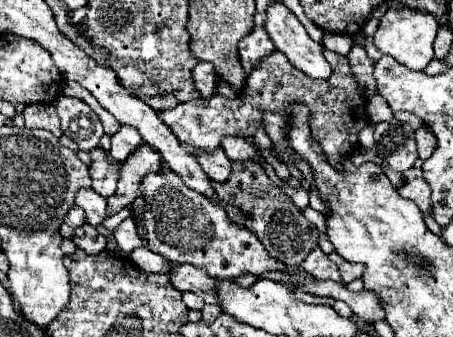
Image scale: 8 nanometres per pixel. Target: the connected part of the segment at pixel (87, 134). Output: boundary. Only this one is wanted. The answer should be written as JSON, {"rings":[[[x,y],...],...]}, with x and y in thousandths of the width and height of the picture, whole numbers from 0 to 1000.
{"rings":[[[128,282],[119,318],[137,365],[137,395],[146,407],[155,407],[181,448],[216,436],[221,407],[230,401],[225,359],[181,294]]]}

